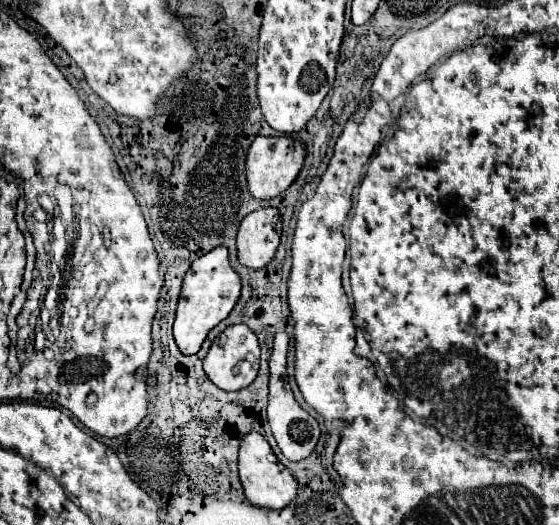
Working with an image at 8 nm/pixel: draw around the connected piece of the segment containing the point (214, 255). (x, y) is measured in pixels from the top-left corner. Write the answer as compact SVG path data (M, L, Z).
M215 247L191 263L189 271L183 277L177 317L173 323L175 343L183 355L193 355L201 349L207 333L233 311L235 303L239 301L239 295L241 295L241 279L229 265L227 247Z

